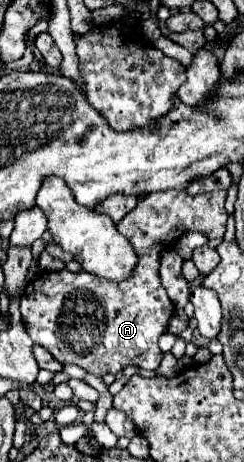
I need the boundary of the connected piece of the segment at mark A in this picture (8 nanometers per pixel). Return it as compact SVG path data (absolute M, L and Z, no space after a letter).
M158 191L152 195L146 195L138 201L136 209L130 211L116 227L118 231L132 243L138 263L136 271L116 283L116 285L104 285L104 279L88 273L88 271L56 271L56 273L42 273L38 275L28 287L20 301L20 311L24 321L28 323L28 335L36 345L46 347L54 359L58 359L62 365L80 365L92 375L106 375L106 373L118 373L128 365L136 365L140 369L154 371L158 369L162 361L162 351L158 349L158 337L168 329L168 319L172 317L174 305L168 299L160 275L158 275L158 263L160 253L166 247L172 247L184 233L188 231L202 231L208 239L222 239L226 231L226 209L224 209L226 191L212 191L212 193L200 193L200 195L188 195L186 191Z

